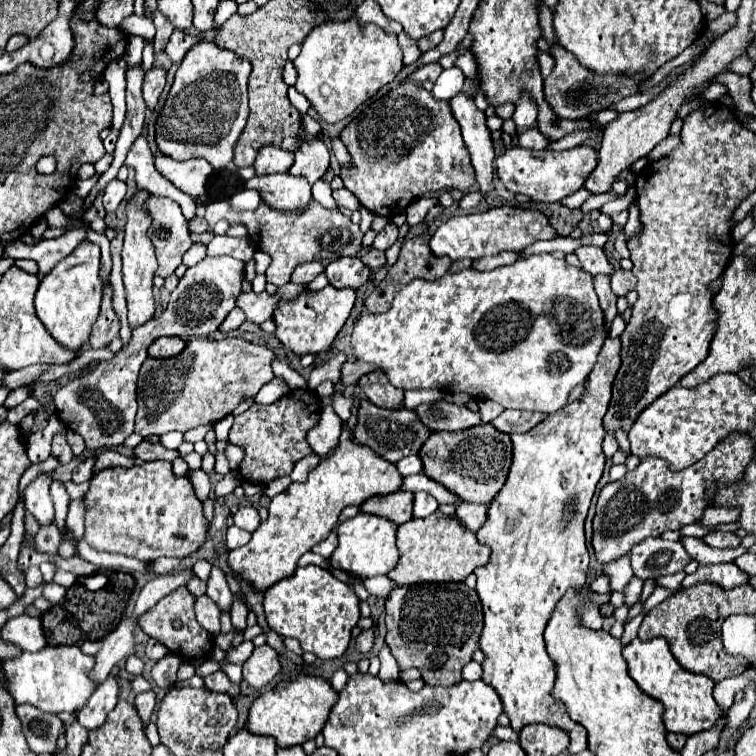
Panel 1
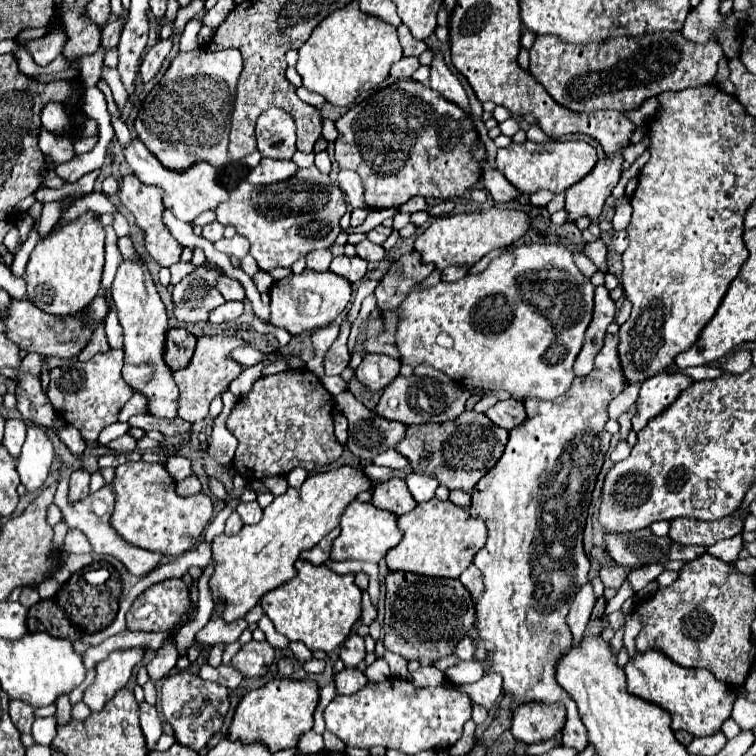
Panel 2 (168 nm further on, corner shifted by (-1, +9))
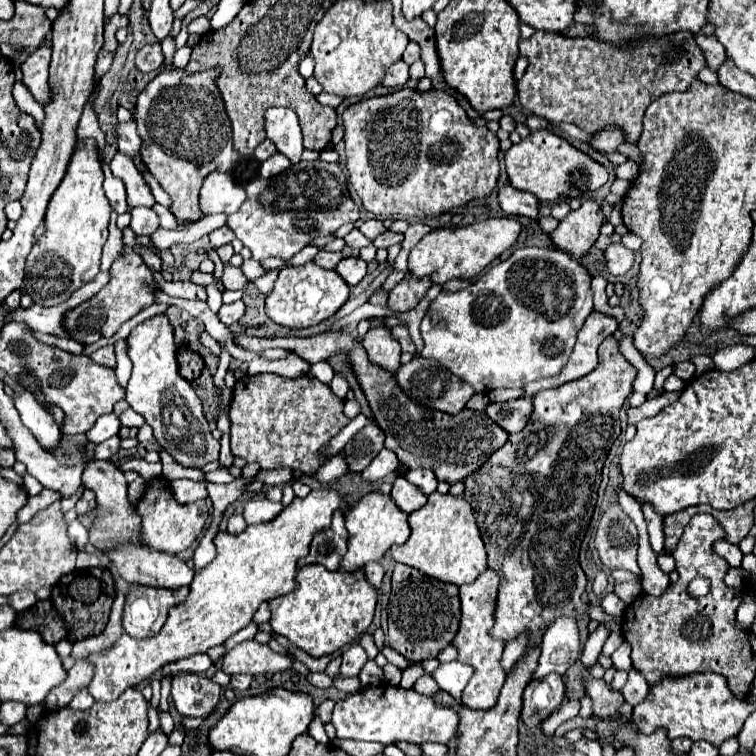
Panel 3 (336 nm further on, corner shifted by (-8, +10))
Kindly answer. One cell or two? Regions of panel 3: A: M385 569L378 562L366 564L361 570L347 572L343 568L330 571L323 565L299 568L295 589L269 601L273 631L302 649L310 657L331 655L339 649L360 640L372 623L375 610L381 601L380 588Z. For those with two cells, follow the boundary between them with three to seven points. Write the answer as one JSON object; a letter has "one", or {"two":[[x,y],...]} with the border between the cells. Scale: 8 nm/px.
{"A":{"two":[[362,569],[365,578],[379,591]]}}

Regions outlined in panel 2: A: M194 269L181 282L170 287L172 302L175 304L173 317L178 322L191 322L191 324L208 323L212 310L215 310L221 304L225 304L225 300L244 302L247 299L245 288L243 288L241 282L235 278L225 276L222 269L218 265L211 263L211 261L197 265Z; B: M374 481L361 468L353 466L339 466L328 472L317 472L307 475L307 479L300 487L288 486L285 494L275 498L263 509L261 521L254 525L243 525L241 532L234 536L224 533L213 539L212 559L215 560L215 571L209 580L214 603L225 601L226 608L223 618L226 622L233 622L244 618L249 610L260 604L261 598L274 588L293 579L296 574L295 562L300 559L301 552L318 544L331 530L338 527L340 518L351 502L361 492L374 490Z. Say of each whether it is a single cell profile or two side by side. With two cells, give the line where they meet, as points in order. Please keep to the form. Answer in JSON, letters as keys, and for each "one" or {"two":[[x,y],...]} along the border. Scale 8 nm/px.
{"A":{"two":[[223,275],[217,280],[216,288],[226,299]]},"B":"one"}

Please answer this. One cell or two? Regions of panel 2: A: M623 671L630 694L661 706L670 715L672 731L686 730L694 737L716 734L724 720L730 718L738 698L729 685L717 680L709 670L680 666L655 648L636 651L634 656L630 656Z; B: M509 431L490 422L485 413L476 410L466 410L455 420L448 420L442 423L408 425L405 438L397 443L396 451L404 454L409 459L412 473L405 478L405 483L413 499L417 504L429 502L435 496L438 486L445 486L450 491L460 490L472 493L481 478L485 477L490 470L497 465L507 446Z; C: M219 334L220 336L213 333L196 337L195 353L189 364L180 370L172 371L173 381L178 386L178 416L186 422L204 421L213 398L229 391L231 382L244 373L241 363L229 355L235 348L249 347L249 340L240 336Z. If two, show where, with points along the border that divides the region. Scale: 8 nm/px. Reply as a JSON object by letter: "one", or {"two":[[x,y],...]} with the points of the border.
{"A":"one","B":{"two":[[412,473],[418,472],[430,475],[440,484]]},"C":"one"}

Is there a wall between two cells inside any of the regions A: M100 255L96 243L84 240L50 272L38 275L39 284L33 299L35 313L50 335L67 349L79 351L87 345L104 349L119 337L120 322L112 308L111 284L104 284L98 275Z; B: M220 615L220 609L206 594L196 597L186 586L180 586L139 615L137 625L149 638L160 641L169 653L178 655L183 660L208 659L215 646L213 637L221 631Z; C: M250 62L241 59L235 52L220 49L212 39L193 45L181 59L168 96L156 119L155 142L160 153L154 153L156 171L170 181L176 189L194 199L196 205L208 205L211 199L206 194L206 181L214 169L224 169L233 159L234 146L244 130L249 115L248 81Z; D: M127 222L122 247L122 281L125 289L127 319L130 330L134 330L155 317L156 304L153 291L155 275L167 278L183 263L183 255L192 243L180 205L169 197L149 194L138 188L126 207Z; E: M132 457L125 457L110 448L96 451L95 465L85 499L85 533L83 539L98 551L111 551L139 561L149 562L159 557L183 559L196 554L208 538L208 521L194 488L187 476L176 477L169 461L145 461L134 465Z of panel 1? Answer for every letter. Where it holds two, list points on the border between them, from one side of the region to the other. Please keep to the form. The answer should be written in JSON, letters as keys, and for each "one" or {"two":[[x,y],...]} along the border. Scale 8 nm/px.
{"A":{"two":[[104,284],[102,286],[99,312],[91,326],[88,344]]},"B":{"two":[[197,597],[193,604],[193,615],[197,622],[213,636]]},"C":{"two":[[160,153],[180,161],[201,157],[212,166]]},"D":{"two":[[148,193],[143,207],[149,220],[146,234],[154,251],[157,265],[155,274]]},"E":{"two":[[134,466],[127,468],[124,466],[114,466],[104,468],[93,474]]}}

